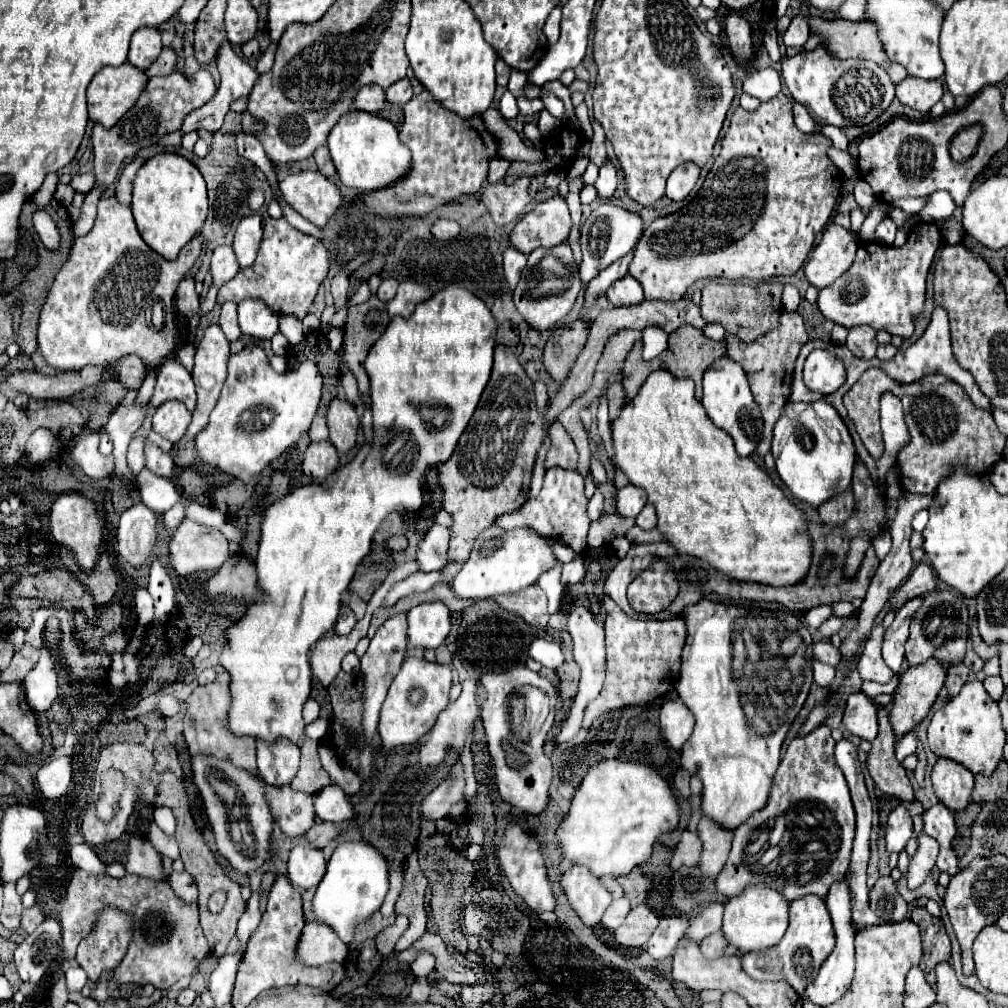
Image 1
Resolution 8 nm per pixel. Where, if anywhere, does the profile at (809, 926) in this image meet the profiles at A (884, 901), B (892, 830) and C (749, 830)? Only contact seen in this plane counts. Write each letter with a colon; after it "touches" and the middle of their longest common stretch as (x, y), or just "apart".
A: apart
B: apart
C: touches (807, 895)

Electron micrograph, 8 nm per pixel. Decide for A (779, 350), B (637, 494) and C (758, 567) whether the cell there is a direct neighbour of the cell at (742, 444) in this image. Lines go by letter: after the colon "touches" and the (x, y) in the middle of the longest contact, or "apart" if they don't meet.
A: touches (752, 397)
B: apart
C: touches (722, 430)

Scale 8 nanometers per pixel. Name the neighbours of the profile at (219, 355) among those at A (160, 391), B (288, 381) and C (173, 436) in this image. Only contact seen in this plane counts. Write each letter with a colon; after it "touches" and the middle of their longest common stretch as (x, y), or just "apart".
A: touches (195, 388)
B: touches (216, 400)
C: touches (188, 424)

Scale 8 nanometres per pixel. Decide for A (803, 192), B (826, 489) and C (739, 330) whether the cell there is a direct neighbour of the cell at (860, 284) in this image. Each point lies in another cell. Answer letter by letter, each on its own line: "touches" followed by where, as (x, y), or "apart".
A: apart
B: apart
C: apart

